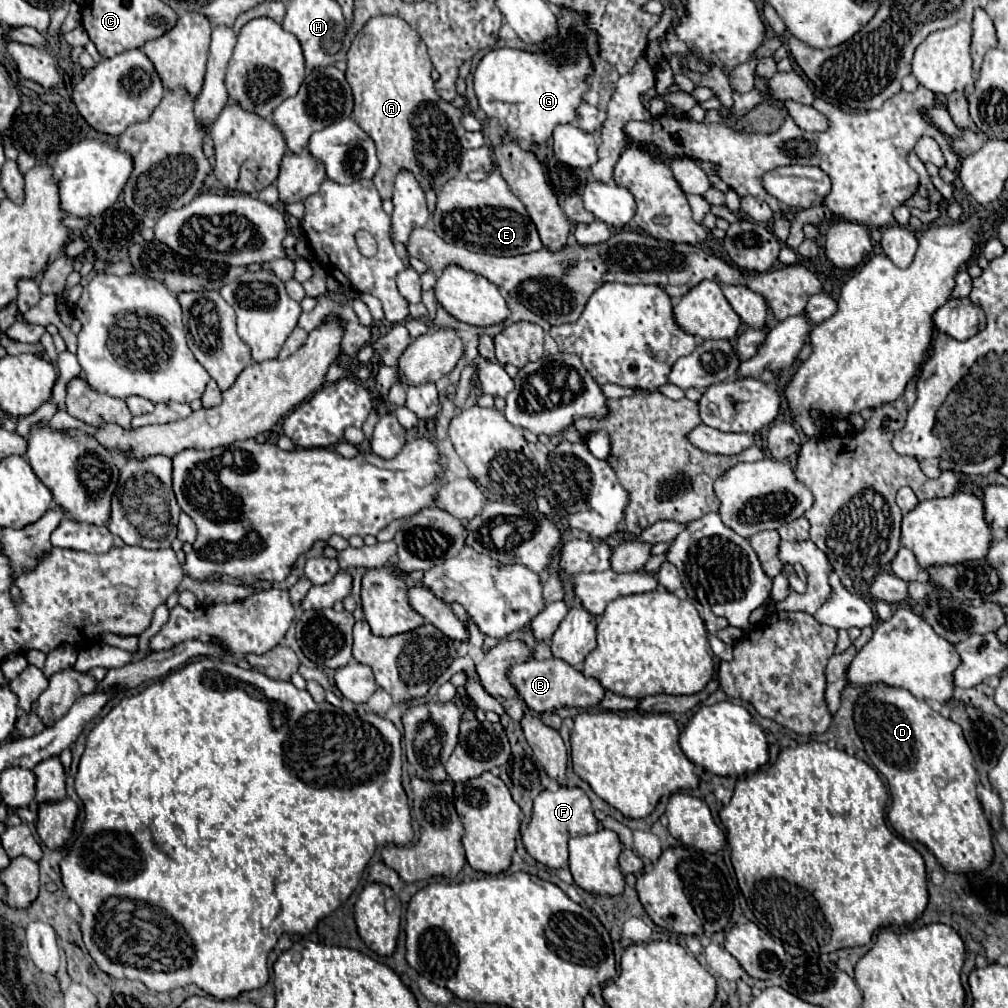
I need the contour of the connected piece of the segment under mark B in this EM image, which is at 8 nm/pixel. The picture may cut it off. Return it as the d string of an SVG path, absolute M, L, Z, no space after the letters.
M531 658L519 666L513 666L511 682L517 688L519 696L535 712L545 712L545 710L563 708L563 706L579 706L579 708L597 706L605 696L605 688L601 686L599 680L585 678L579 670L575 670L571 664L567 664L559 658L551 658L551 660Z

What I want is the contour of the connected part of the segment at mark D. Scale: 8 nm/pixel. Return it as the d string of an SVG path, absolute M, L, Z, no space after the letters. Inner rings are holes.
M871 684L865 692L861 692L853 708L853 720L859 736L863 738L869 760L887 778L893 800L887 818L897 834L907 840L923 842L949 872L985 870L993 860L991 826L977 798L977 772L961 726L949 718L943 718L925 700L911 696L903 688L893 688L887 684Z

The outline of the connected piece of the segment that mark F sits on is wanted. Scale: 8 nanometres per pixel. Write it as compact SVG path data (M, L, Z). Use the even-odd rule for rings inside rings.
M561 786L557 792L543 790L543 794L533 800L533 816L523 832L523 844L537 862L549 868L565 868L569 834L593 834L597 832L597 824L599 822L593 816L591 802L581 788Z

